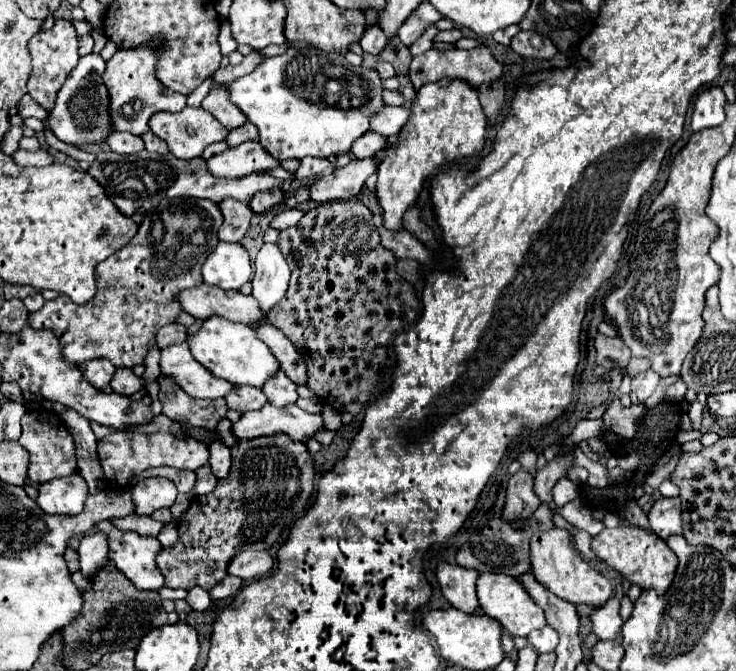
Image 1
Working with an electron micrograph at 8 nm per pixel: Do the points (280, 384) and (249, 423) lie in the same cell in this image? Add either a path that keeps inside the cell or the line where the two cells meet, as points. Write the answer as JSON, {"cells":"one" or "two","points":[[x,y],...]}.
{"cells":"two","points":[[268,402],[272,406],[278,407],[279,409],[282,409],[283,407],[292,406],[292,404],[296,404]]}

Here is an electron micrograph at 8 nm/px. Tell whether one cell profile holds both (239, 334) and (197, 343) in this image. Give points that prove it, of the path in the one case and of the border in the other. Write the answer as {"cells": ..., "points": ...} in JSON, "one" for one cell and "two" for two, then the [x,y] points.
{"cells":"one","points":[[218,341]]}

